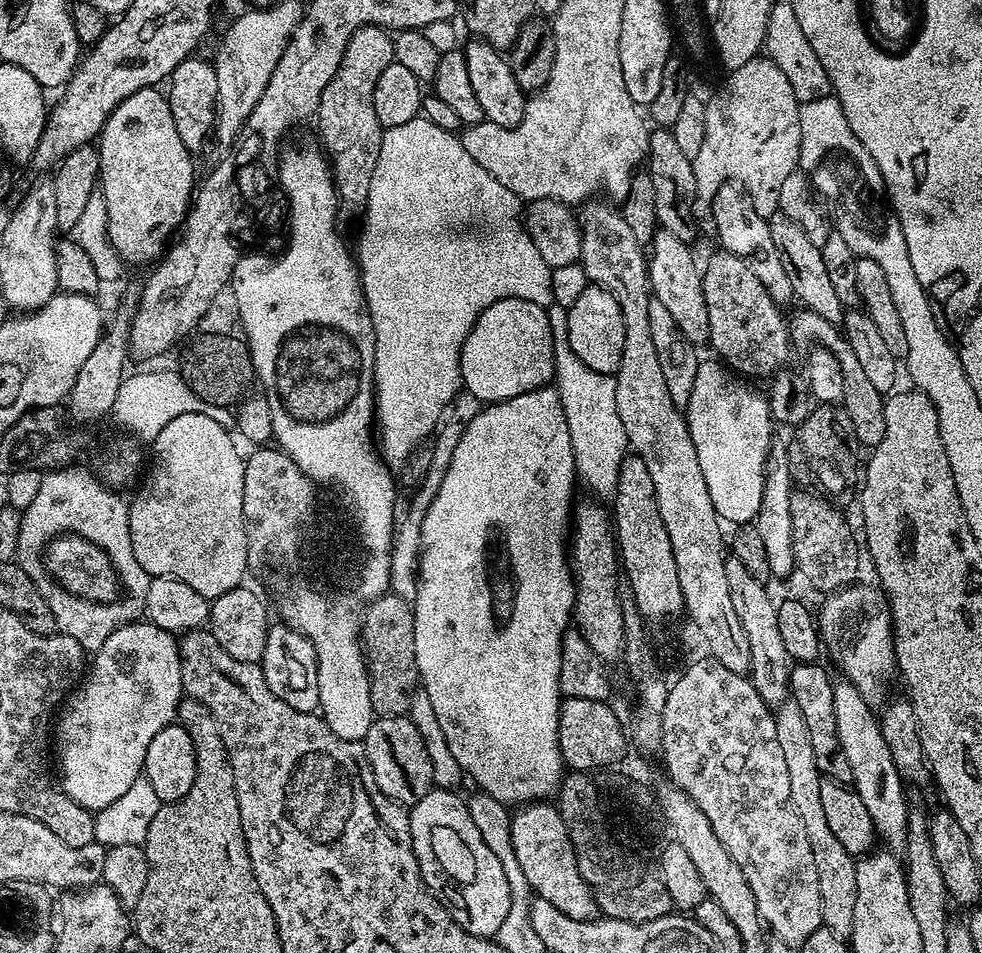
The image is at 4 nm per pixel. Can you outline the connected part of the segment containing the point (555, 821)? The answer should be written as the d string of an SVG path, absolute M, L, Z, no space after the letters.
M533 802L517 807L511 813L511 829L514 853L533 893L550 902L550 906L558 906L558 910L570 918L597 919L596 900L578 870L568 824L561 818L559 807L552 802Z

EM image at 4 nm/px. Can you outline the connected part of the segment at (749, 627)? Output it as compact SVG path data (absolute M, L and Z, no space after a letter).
M725 555L726 582L730 586L730 599L734 605L734 614L738 614L738 622L742 624L742 634L749 643L750 666L748 672L754 690L769 706L779 706L789 695L788 675L792 673L794 661L786 654L786 645L782 642L782 634L778 631L778 614L776 604L770 593L764 589L765 581L752 576L750 570L737 556Z

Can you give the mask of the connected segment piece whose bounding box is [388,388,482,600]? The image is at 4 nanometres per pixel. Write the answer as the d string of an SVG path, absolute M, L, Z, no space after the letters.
M460 389L454 399L442 410L439 420L436 423L436 431L431 444L432 450L430 458L422 478L420 486L404 507L397 513L393 524L393 542L391 552L391 572L389 578L389 589L395 596L400 596L407 600L415 599L417 592L417 578L419 576L419 557L421 548L421 526L425 521L426 510L430 508L434 498L437 497L438 489L442 486L442 479L445 478L446 470L449 469L450 461L457 449L458 442L461 441L462 434L465 433L466 426L474 420L480 413L482 402L469 391Z

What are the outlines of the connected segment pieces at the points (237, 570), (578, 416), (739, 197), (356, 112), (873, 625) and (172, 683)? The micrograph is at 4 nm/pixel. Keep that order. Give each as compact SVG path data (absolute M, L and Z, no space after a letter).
M178 414L174 422L166 422L162 430L156 435L156 439L151 441L152 448L152 469L148 472L148 477L144 480L144 485L140 488L140 493L136 497L131 497L128 506L128 521L130 522L130 542L134 546L134 558L138 558L138 566L146 570L149 577L165 576L166 578L178 578L186 582L186 586L191 586L193 590L198 590L198 594L209 598L215 598L226 594L226 590L234 590L241 587L244 572L249 571L248 566L248 543L246 542L246 530L244 529L244 515L242 514L242 490L244 489L244 461L245 457L240 456L236 449L236 444L232 441L233 433L227 428L223 428L214 418L206 414Z
M555 302L547 309L554 342L553 383L562 399L562 408L570 429L577 481L582 488L588 488L591 495L606 500L606 497L609 499L616 493L618 470L630 450L625 426L622 425L622 418L618 417L616 379L590 369L571 349L567 309Z
M735 182L724 184L716 192L716 200L712 204L711 223L716 224L716 236L720 239L719 247L725 252L734 254L754 270L754 274L762 282L762 286L773 298L793 295L790 278L787 277L785 262L779 250L774 246L770 236L767 219L754 210L754 202L748 193Z
M366 24L352 35L350 42L346 42L342 62L320 95L314 124L320 127L318 140L332 170L341 213L363 213L368 201L370 178L374 178L374 162L378 162L378 150L384 137L378 114L374 114L374 86L378 86L382 70L386 70L386 66L393 64L395 59L393 37L385 29Z
M860 583L841 588L825 599L828 601L820 612L818 608L818 635L826 656L840 667L841 677L856 687L869 706L880 706L885 703L892 679L898 676L892 645L892 609L879 587Z
M129 622L123 624L118 630L114 630L114 634L110 634L110 638L106 638L106 642L102 642L100 649L91 657L90 671L83 677L82 686L77 687L67 697L66 703L54 724L54 748L55 751L56 748L60 751L60 776L64 779L62 791L65 796L69 796L74 802L78 802L83 808L89 810L99 810L110 806L110 802L116 802L118 798L122 798L122 794L126 794L126 790L130 790L130 786L134 786L136 779L143 773L146 750L150 746L150 742L157 736L158 730L174 723L180 701L185 699L186 696L184 683L182 682L182 670L180 669L180 649L177 637L150 622L140 623Z

